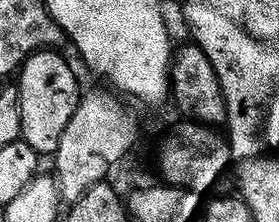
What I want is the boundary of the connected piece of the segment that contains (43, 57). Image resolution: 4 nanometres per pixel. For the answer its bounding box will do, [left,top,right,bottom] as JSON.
[19,49,82,156]

